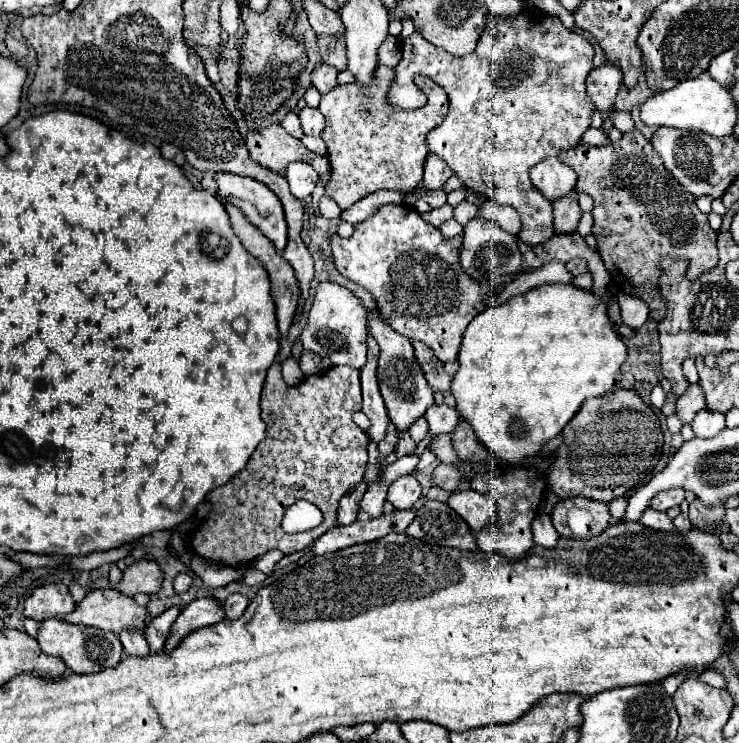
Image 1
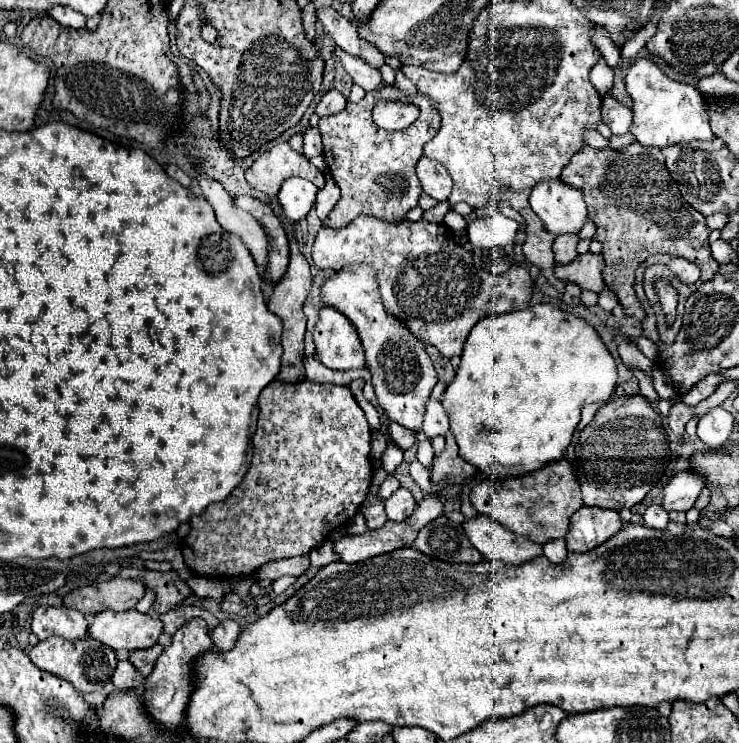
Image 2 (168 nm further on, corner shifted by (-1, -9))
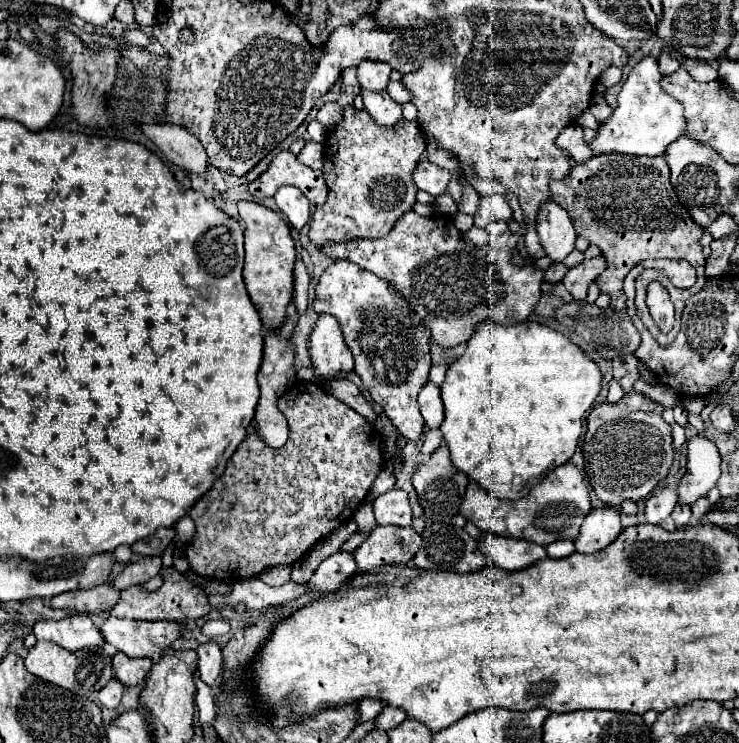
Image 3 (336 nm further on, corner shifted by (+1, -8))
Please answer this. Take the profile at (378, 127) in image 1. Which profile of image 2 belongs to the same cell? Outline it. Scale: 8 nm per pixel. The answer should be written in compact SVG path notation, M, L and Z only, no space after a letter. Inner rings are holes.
M383 84L373 90L373 94L365 94L361 102L349 102L343 112L319 120L319 132L323 136L323 156L337 186L341 188L341 198L331 210L329 218L323 222L325 226L347 226L359 214L373 214L389 222L399 222L411 208L417 206L417 200L423 190L419 178L415 176L415 164L423 156L423 146L437 134L441 126L441 116L437 114L433 102L425 98L425 94L415 92L411 100L407 98L409 96L403 94L395 84ZM379 98L413 102L421 108L421 114L415 124L405 130L383 130L371 118L371 110Z

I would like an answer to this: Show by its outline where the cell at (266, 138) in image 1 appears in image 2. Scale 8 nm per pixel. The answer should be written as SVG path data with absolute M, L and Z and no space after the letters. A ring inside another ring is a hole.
M287 142L275 144L271 150L261 154L245 172L247 182L267 196L277 196L279 186L291 176L307 178L317 188L325 186L323 174L313 164L309 164L303 154L295 152Z

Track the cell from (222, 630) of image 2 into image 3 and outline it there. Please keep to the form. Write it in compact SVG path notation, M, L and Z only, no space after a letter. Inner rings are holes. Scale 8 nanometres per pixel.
M207 641L207 643L197 647L197 657L199 657L201 681L207 683L209 687L215 687L219 683L221 665L223 665L221 647L215 641Z

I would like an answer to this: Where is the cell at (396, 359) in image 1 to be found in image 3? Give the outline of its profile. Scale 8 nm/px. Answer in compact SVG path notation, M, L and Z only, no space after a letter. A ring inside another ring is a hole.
M335 261L329 265L315 287L315 313L337 317L345 343L355 359L355 373L363 379L373 401L383 407L385 415L395 423L403 437L419 441L425 421L421 417L417 395L429 379L429 329L411 309L397 289L391 289L375 273L361 269L351 261Z

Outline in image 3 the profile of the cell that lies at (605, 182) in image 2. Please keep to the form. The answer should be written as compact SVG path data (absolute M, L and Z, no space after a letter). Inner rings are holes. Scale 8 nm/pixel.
M609 153L591 157L583 165L575 165L561 181L551 181L551 199L571 213L575 233L585 237L605 255L609 267L597 279L603 293L611 297L611 307L625 311L623 279L643 259L685 259L697 269L693 293L707 281L703 275L705 257L699 239L703 229L695 225L687 209L673 199L675 191L669 183L669 165L663 157L627 157Z

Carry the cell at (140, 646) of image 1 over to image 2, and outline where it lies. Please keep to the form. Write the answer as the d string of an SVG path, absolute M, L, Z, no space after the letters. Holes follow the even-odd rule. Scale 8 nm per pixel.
M127 658L119 660L117 668L115 668L115 674L113 674L115 690L129 690L129 688L133 688L135 676L137 676L137 670L133 670L133 666L129 664L129 660Z

